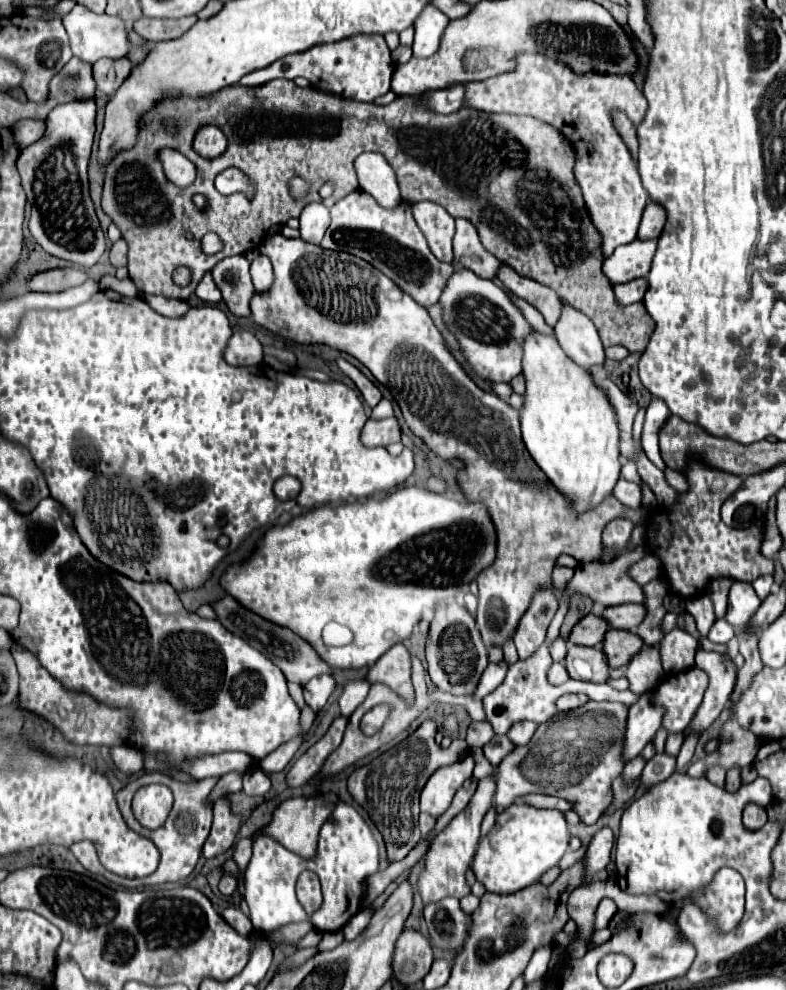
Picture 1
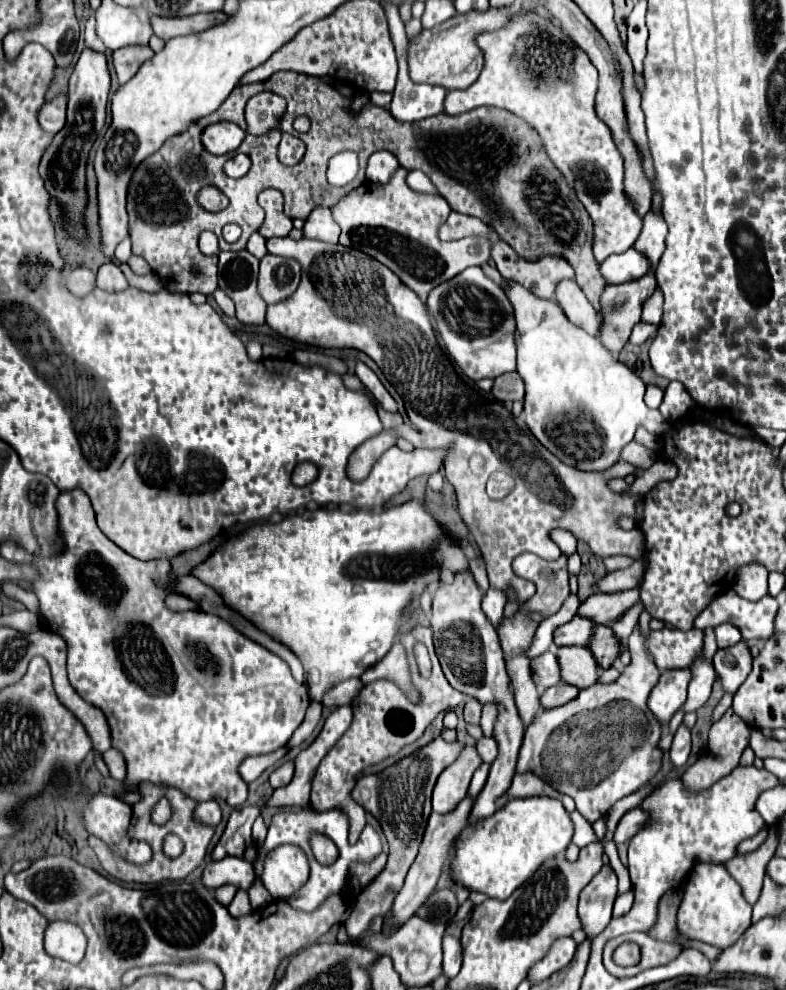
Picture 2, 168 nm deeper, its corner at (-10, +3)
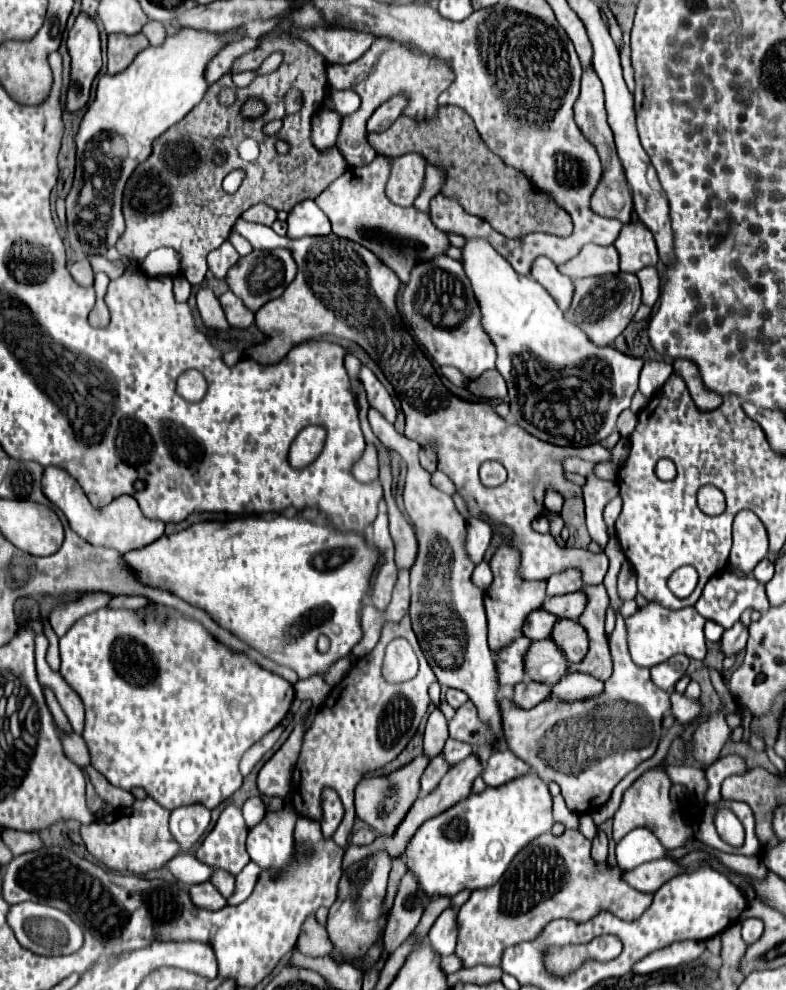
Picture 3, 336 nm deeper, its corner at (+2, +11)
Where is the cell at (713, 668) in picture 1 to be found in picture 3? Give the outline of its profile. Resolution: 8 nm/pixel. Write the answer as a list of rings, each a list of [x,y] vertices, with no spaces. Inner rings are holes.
[[[737,622],[733,624],[733,628],[725,630],[723,638],[721,638],[721,648],[723,652],[729,656],[729,654],[737,654],[745,648],[747,644],[747,638],[749,638],[749,630],[743,622]]]

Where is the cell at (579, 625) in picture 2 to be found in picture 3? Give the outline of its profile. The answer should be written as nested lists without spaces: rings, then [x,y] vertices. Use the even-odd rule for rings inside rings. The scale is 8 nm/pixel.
[[[537,610],[537,612],[531,612],[529,614],[529,620],[525,620],[525,636],[529,640],[543,640],[543,638],[549,638],[551,634],[551,628],[553,624],[557,622],[557,618],[549,612],[543,612],[543,610]]]

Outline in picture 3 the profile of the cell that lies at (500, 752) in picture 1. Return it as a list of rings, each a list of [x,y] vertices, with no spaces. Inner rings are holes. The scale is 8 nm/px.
[[[447,740],[445,742],[445,748],[443,748],[443,756],[445,756],[445,762],[447,764],[457,764],[457,762],[461,762],[461,760],[465,760],[469,754],[473,752],[473,748],[469,746],[469,744],[465,744],[465,742],[457,742],[457,740]]]

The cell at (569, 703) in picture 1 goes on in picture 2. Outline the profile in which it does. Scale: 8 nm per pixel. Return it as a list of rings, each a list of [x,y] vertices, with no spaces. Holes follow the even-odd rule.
[[[559,682],[557,686],[547,688],[547,690],[541,694],[541,706],[543,706],[543,708],[557,708],[557,706],[563,706],[563,704],[567,704],[569,700],[577,698],[577,694],[579,694],[579,688],[577,688],[577,686]]]

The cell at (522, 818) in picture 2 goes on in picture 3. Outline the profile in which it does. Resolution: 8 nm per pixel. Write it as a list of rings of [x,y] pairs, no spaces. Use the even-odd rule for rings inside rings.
[[[529,772],[529,776],[519,776],[501,788],[485,788],[481,794],[469,794],[441,816],[425,820],[407,844],[403,858],[429,898],[453,898],[465,888],[477,890],[495,884],[513,856],[533,838],[551,832],[553,824],[549,788],[535,772]]]

